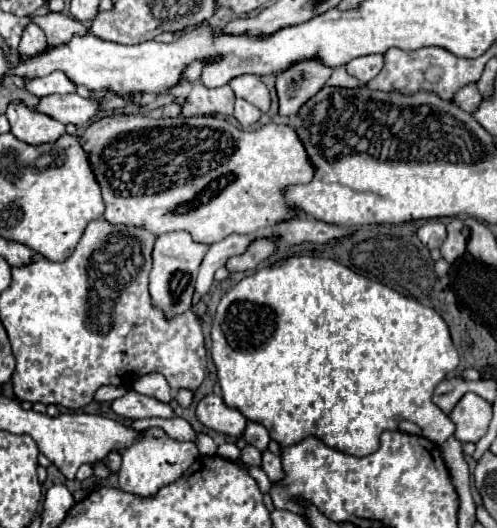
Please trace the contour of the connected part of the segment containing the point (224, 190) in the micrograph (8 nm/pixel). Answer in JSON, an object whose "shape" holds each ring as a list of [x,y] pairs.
{"shape":[[[115,114],[115,116],[107,116],[101,118],[97,122],[93,122],[81,136],[81,144],[83,148],[91,154],[91,166],[95,170],[95,176],[99,178],[101,190],[103,190],[103,200],[105,200],[105,220],[115,222],[115,224],[127,224],[127,226],[143,226],[147,230],[151,230],[155,236],[161,236],[165,232],[175,232],[175,230],[185,230],[193,236],[195,242],[203,242],[203,244],[211,244],[211,242],[219,242],[223,238],[227,238],[229,234],[249,234],[255,236],[255,232],[259,230],[267,230],[273,228],[281,222],[287,222],[295,216],[299,216],[301,212],[291,206],[285,198],[285,188],[295,186],[295,184],[307,184],[313,180],[315,174],[315,166],[307,156],[307,150],[301,142],[301,138],[297,136],[295,128],[289,124],[265,124],[257,130],[239,130],[235,124],[219,118],[219,116],[193,116],[193,118],[185,118],[185,116],[177,116],[177,118],[147,118],[147,116],[127,116],[127,114]]]}

